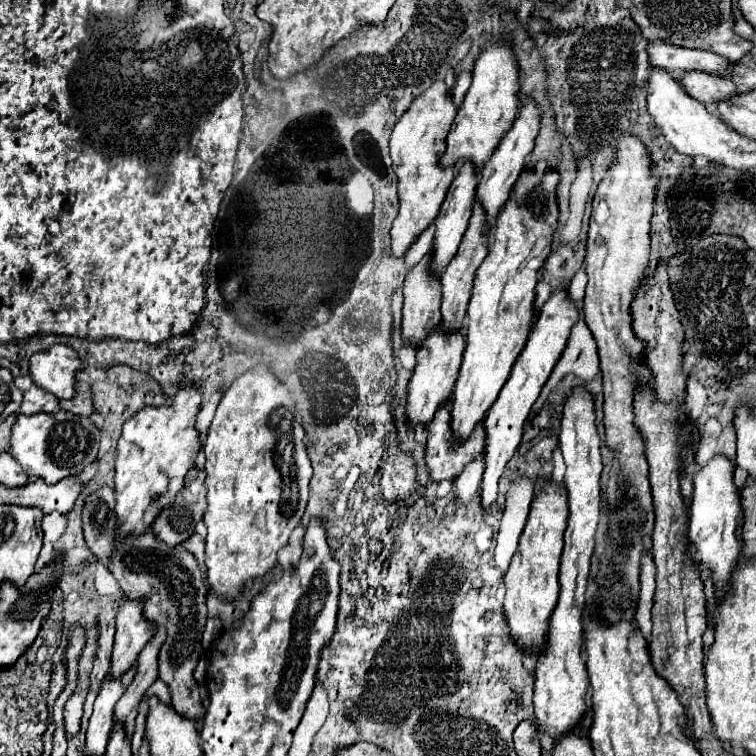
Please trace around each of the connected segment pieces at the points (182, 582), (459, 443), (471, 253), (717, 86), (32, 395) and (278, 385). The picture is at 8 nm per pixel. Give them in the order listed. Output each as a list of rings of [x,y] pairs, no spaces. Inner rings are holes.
[[[100,488],[98,492],[90,494],[86,498],[84,510],[82,510],[82,522],[84,522],[84,538],[88,548],[92,550],[92,554],[114,574],[114,578],[118,580],[120,588],[124,590],[128,600],[138,600],[144,598],[144,614],[146,618],[154,624],[154,628],[166,626],[168,628],[168,638],[160,650],[160,680],[164,680],[172,692],[172,708],[178,714],[184,714],[184,718],[192,718],[194,722],[202,722],[206,708],[200,702],[200,694],[198,694],[198,684],[192,676],[200,652],[202,652],[202,632],[206,626],[206,584],[202,578],[202,572],[196,564],[196,558],[182,546],[178,548],[170,548],[164,542],[158,542],[154,538],[152,532],[142,534],[140,538],[124,538],[124,542],[116,542],[116,498],[114,498],[114,490],[112,488]]]
[[[446,400],[444,404],[440,404],[440,408],[436,410],[432,422],[426,426],[428,430],[428,444],[426,444],[426,462],[428,462],[428,468],[430,468],[430,476],[432,480],[454,480],[462,474],[462,470],[466,468],[468,462],[472,462],[484,448],[484,424],[478,424],[476,430],[466,438],[466,440],[458,440],[454,434],[452,434],[452,428],[450,428],[450,412],[452,412],[452,402]]]
[[[474,202],[474,212],[470,218],[470,226],[464,232],[464,238],[460,242],[460,250],[454,254],[452,262],[446,266],[442,274],[442,326],[446,330],[460,330],[464,324],[466,308],[470,302],[470,290],[476,276],[476,268],[482,264],[482,260],[488,254],[488,234],[484,234],[484,208],[480,202]]]
[[[686,72],[682,78],[682,86],[692,98],[706,106],[712,106],[720,100],[730,100],[740,94],[730,78],[720,78],[704,72]]]
[[[32,386],[28,392],[24,392],[24,402],[22,402],[22,408],[20,412],[22,414],[40,414],[40,412],[56,412],[60,410],[60,404],[58,404],[58,398],[54,398],[54,394],[42,390],[40,386]]]
[[[260,364],[250,368],[224,392],[206,434],[204,454],[208,472],[208,508],[204,514],[204,524],[208,526],[208,586],[220,598],[230,600],[248,580],[256,580],[276,566],[276,552],[288,544],[290,532],[300,524],[308,502],[308,482],[312,478],[302,418],[288,388],[274,376],[268,366]]]

